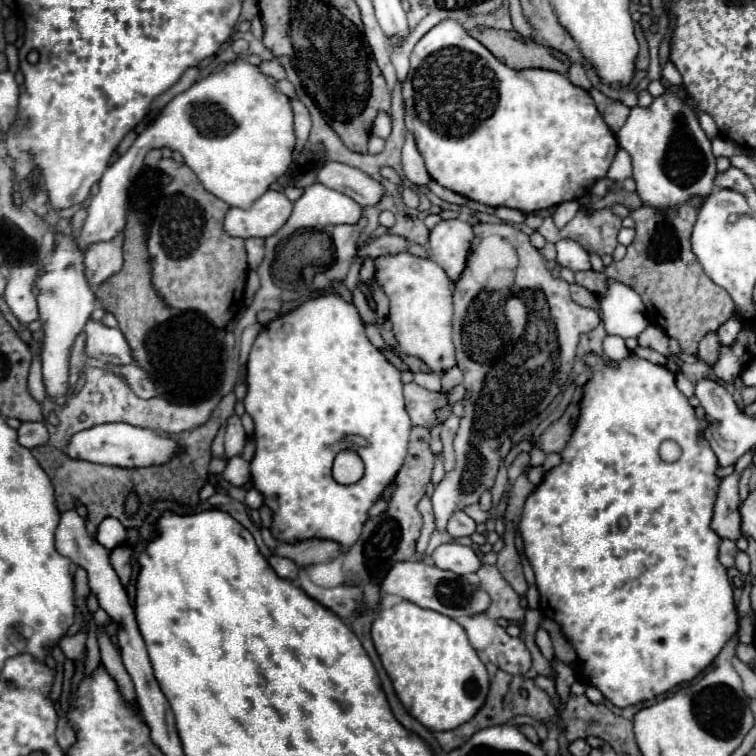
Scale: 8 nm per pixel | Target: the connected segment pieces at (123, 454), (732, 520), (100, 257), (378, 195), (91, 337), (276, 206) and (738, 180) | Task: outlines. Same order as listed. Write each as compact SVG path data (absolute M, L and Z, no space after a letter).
M100 424L92 426L88 430L82 430L74 434L68 442L68 456L80 458L96 464L108 464L108 466L122 466L122 468L138 468L138 466L152 466L152 464L164 464L168 462L178 450L176 440L162 432L136 428L128 424Z
M754 450L744 454L734 472L726 478L722 478L718 492L716 492L716 504L714 504L714 516L712 516L712 530L720 536L720 538L728 538L728 540L738 540L742 536L740 532L740 496L738 496L738 480L740 474L746 466L752 464L752 456Z
M122 234L108 242L88 244L86 248L86 280L90 284L100 284L122 266Z
M328 162L328 166L324 166L324 170L320 170L320 184L350 196L362 208L376 206L386 192L384 186L378 180L374 180L372 176L364 174L358 168L340 164L340 162Z
M88 320L86 324L86 354L112 366L134 364L132 350L118 328L108 328L100 322Z
M268 190L250 208L230 208L224 232L234 238L268 238L278 232L292 212L292 202L276 190Z
M730 166L726 172L718 172L714 184L716 188L732 188L740 194L748 194L750 190L754 190L754 186L750 184L750 178L740 168L734 168L734 166Z

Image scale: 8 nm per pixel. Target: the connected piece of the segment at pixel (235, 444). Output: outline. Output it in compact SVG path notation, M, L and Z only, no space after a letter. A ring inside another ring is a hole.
M232 414L228 418L228 426L226 426L226 436L224 436L224 448L226 448L226 458L238 456L242 454L246 444L246 432L240 424L240 418L236 414Z

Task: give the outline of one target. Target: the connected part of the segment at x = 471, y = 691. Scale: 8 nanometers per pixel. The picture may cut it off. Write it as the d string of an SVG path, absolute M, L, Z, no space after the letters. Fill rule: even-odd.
M402 600L374 616L370 634L398 700L426 728L454 730L466 724L484 704L488 672L456 620Z

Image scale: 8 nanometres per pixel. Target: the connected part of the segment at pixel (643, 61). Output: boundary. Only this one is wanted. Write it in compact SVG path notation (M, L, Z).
M640 30L640 54L636 58L636 70L646 70L648 68L648 44L642 38L642 30Z

